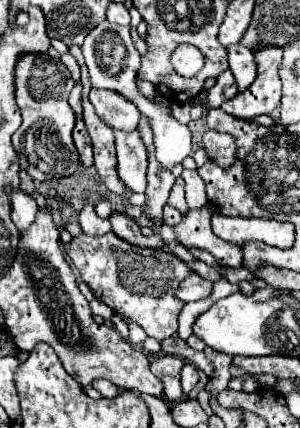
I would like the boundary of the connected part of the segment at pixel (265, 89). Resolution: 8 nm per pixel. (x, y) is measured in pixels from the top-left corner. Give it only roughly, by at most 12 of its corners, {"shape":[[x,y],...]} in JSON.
{"shape":[[282,48],[254,50],[258,78],[222,104],[242,120],[272,114],[280,104]]}

